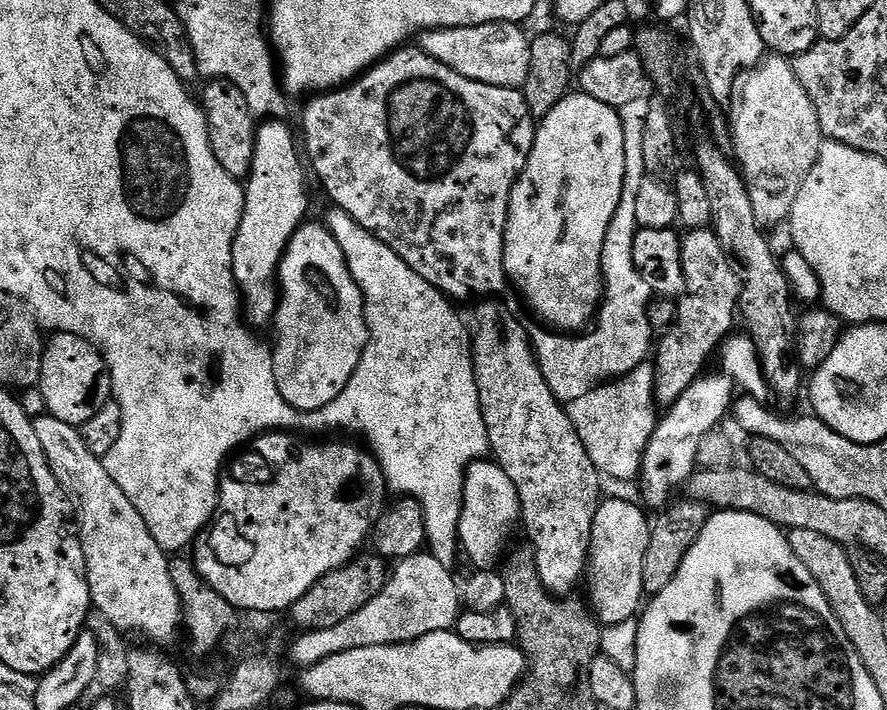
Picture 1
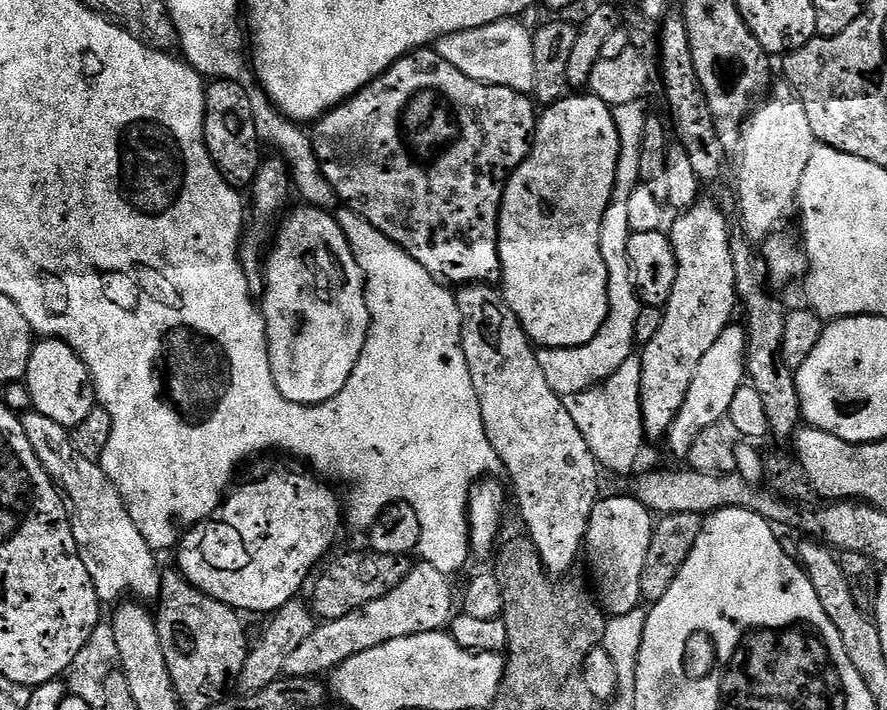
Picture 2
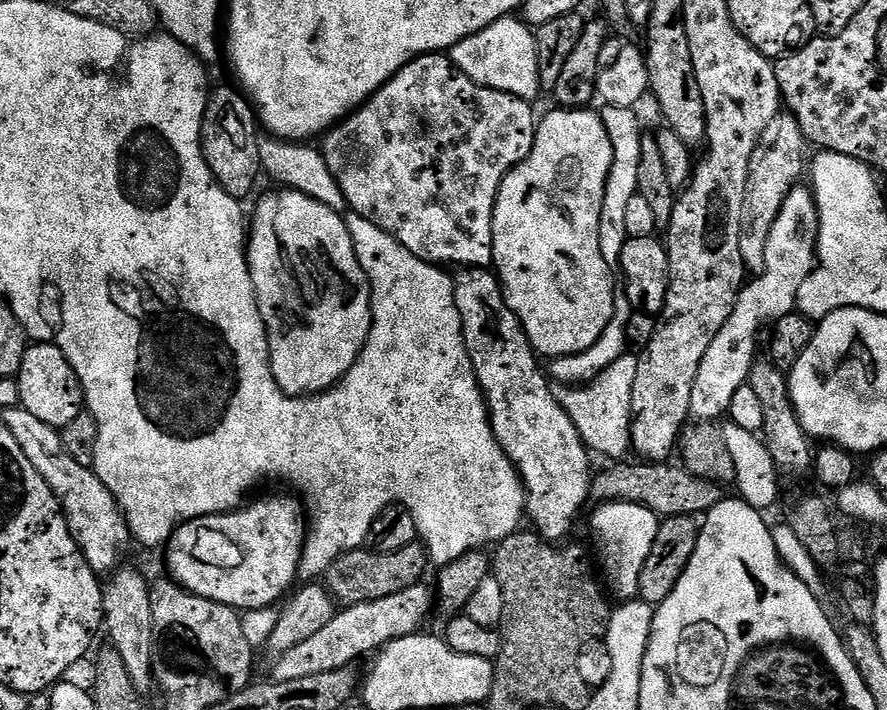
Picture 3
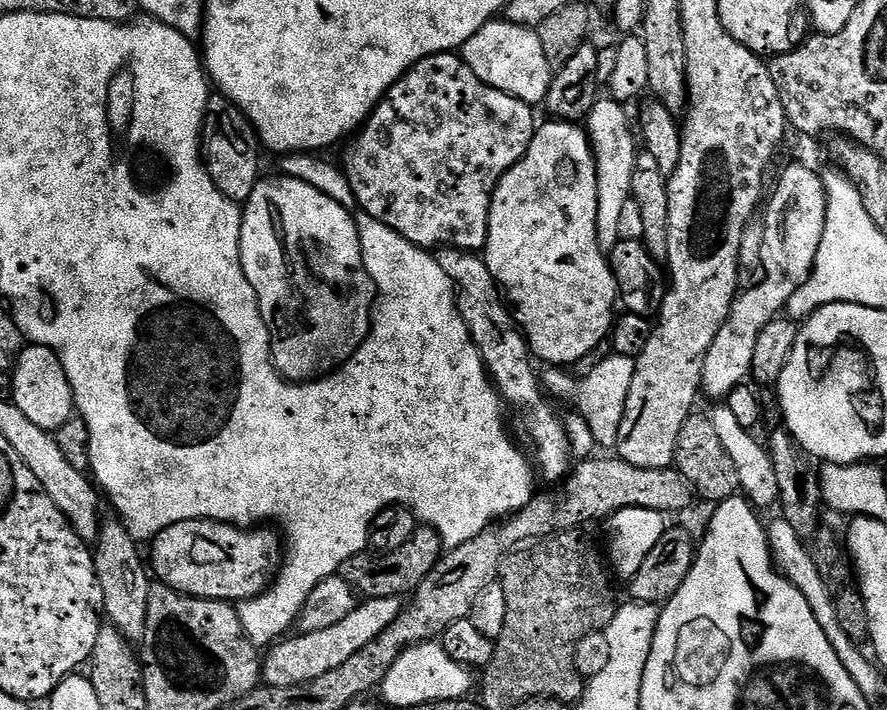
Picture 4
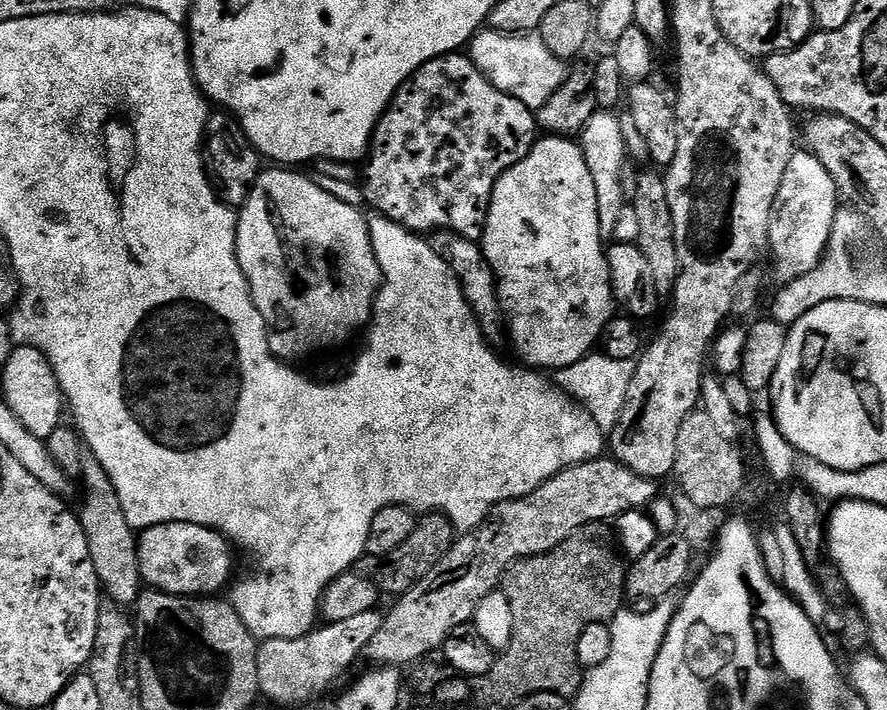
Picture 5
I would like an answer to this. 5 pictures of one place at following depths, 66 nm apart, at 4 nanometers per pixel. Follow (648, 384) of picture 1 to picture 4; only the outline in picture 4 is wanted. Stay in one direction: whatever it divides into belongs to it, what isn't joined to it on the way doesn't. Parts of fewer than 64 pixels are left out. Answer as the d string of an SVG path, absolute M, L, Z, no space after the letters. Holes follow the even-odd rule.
M608 354L605 360L600 360L585 376L575 376L575 371L569 370L564 366L548 366L542 372L542 387L553 401L565 400L572 407L575 415L581 416L590 426L590 434L594 434L597 445L601 449L615 449L618 442L618 430L622 430L622 418L626 414L626 398L630 394L630 382L634 382L634 370L636 361L630 358L622 358L615 354Z

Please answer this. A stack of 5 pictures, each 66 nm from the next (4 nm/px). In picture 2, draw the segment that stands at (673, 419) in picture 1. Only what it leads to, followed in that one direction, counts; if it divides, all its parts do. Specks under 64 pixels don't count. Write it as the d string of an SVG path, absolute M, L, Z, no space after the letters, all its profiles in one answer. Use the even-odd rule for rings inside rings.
M733 322L729 324L726 330L722 330L722 334L718 334L714 346L710 346L710 351L702 358L698 371L694 373L694 382L690 382L690 390L686 390L686 402L682 402L682 410L678 410L666 437L666 445L668 444L669 450L674 455L680 456L680 458L687 457L690 446L694 446L694 438L698 438L698 434L702 434L702 430L717 427L727 417L730 402L734 402L734 394L738 394L740 387L746 383L744 355L747 345L748 333L743 323Z

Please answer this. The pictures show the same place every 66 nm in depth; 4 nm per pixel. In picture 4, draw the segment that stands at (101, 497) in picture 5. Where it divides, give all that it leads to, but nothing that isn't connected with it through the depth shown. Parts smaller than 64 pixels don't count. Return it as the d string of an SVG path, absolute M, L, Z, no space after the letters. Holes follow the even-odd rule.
M118 518L105 519L100 526L100 537L94 541L92 561L98 574L98 582L102 586L104 599L103 615L110 619L111 627L116 628L128 640L143 641L146 634L146 614L150 606L150 579L146 560L140 557L141 545L126 530L126 526Z

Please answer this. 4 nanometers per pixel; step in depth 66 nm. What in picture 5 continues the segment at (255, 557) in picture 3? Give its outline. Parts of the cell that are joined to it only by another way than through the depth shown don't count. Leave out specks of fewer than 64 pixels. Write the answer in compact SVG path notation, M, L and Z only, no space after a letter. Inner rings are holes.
M190 522L159 524L143 529L136 545L140 579L149 589L168 592L171 596L208 598L219 593L216 592L219 588L227 589L233 579L233 545L228 543L228 539L221 532L215 532L206 526Z

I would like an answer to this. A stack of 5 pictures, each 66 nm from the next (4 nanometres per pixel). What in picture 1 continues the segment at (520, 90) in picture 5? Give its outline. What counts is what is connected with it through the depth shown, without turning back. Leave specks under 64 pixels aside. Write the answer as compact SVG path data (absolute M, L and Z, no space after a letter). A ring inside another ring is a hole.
M483 24L477 28L434 28L419 33L418 47L421 52L442 62L442 66L450 66L450 70L462 74L462 78L520 90L523 89L530 74L530 36L522 29L520 24Z

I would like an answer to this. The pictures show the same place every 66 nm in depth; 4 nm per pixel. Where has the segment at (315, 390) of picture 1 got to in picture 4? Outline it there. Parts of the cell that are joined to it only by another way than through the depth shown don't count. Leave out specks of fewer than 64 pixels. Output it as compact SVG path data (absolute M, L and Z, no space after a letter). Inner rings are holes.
M283 174L277 175L277 180L261 178L254 186L254 194L242 208L242 230L240 231L240 257L242 270L246 278L250 278L250 286L254 286L256 297L260 303L260 313L268 327L272 339L272 365L276 371L289 382L308 382L321 374L328 374L337 366L344 363L349 356L355 354L362 346L368 333L374 328L374 305L376 303L376 283L372 276L364 269L360 235L356 229L356 217L349 209L338 206L334 198L326 198L322 190L314 190L314 186L306 186L306 182L298 182L294 178Z

